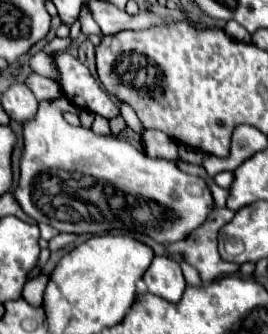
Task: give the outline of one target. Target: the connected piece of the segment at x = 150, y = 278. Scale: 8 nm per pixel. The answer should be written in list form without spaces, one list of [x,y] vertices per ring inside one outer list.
[[[158,256],[152,260],[150,268],[144,274],[144,282],[148,286],[148,292],[168,302],[178,302],[186,288],[178,262],[168,256]]]

